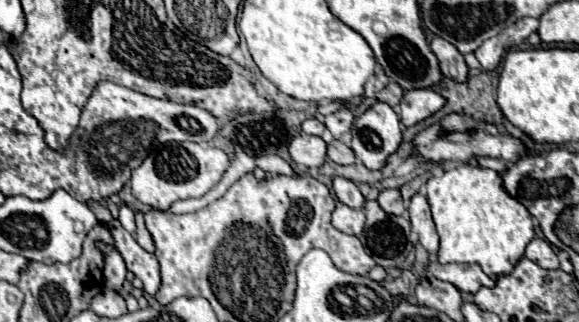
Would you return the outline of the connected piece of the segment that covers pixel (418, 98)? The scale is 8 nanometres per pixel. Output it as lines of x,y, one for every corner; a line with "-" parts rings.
418,88
418,90
406,90
404,98
400,102
402,108
402,122
406,126
414,126
428,116
436,114
446,104
446,98
430,88

